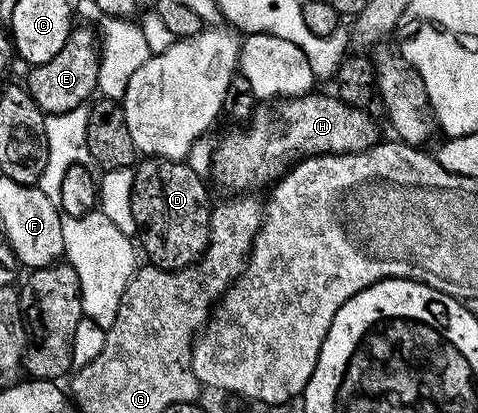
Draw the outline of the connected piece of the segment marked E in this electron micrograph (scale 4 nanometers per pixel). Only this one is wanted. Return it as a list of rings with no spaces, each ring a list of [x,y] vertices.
[[[91,27],[72,28],[65,47],[49,59],[49,63],[30,66],[30,73],[25,78],[25,88],[31,93],[37,107],[47,115],[64,113],[86,106],[98,90],[98,65],[100,58],[100,38]]]

